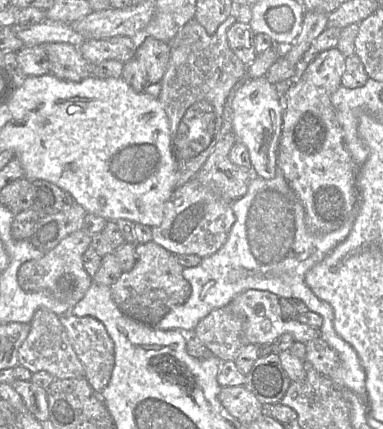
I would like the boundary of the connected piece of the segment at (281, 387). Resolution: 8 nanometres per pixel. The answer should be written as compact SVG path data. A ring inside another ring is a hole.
M270 353L255 361L245 377L244 386L263 405L273 405L281 401L290 383L278 354Z

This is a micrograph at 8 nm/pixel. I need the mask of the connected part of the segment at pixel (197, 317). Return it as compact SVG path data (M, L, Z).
M276 165L276 176L272 179L253 174L247 193L234 201L231 208L236 220L226 242L214 254L202 258L200 265L183 269L183 277L192 288L191 295L184 304L173 307L155 328L181 330L189 335L211 311L227 306L236 296L250 289L269 291L282 298L300 299L310 311L322 317L320 337L340 357L340 366L329 378L366 401L366 373L356 350L336 333L331 305L319 299L305 283L306 273L348 237L360 210L359 200L340 228L315 235L306 226L301 201Z

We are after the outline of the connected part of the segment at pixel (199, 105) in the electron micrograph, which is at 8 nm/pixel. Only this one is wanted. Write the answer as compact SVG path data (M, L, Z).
M230 15L217 29L214 35L209 35L207 31L201 26L194 18L187 22L177 33L174 39L170 42L170 60L167 70L161 79L161 92L159 100L162 103L164 110L168 116L170 123L170 135L171 135L171 150L176 165L176 188L189 182L191 179L196 177L211 152L213 151L215 144L218 141L220 129L223 123L223 112L226 104L226 100L233 86L241 80L247 74L247 65L245 65L231 50L228 44L227 31L235 24L237 20L233 15Z

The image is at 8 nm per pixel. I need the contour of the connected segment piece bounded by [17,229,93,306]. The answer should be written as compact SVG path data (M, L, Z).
M84 230L71 233L42 258L23 263L18 270L19 286L27 292L43 292L51 297L75 305L93 283L84 268L83 255L90 247L92 237Z

